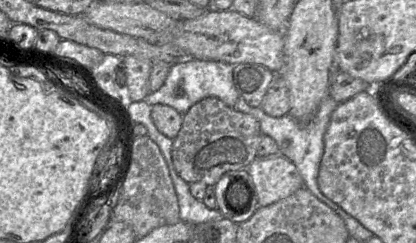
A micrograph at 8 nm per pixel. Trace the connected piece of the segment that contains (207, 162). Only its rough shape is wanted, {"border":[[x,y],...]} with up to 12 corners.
{"border":[[216,97],[183,114],[172,144],[188,183],[248,168],[254,116]]}

